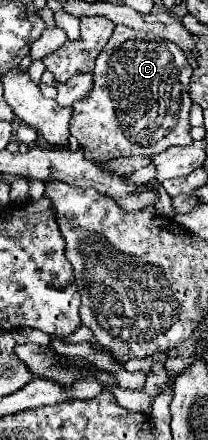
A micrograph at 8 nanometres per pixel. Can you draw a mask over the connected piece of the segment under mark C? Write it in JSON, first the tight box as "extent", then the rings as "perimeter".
{"extent":[69,26,191,164],"perimeter":[[[115,26],[109,44],[95,60],[95,88],[87,100],[73,104],[69,132],[85,148],[85,154],[101,164],[117,156],[151,156],[169,146],[191,144],[187,84],[191,64],[183,50],[169,40],[135,32],[127,26]]]}

